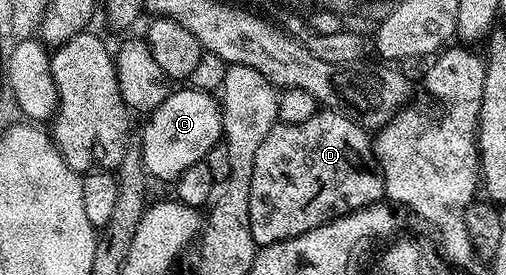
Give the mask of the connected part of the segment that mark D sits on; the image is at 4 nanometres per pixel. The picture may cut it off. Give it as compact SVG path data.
M318 110L297 124L277 122L270 134L266 134L262 146L258 146L250 190L250 234L254 234L258 246L306 234L348 212L369 208L385 199L384 176L376 162L376 149L369 129L340 110Z

